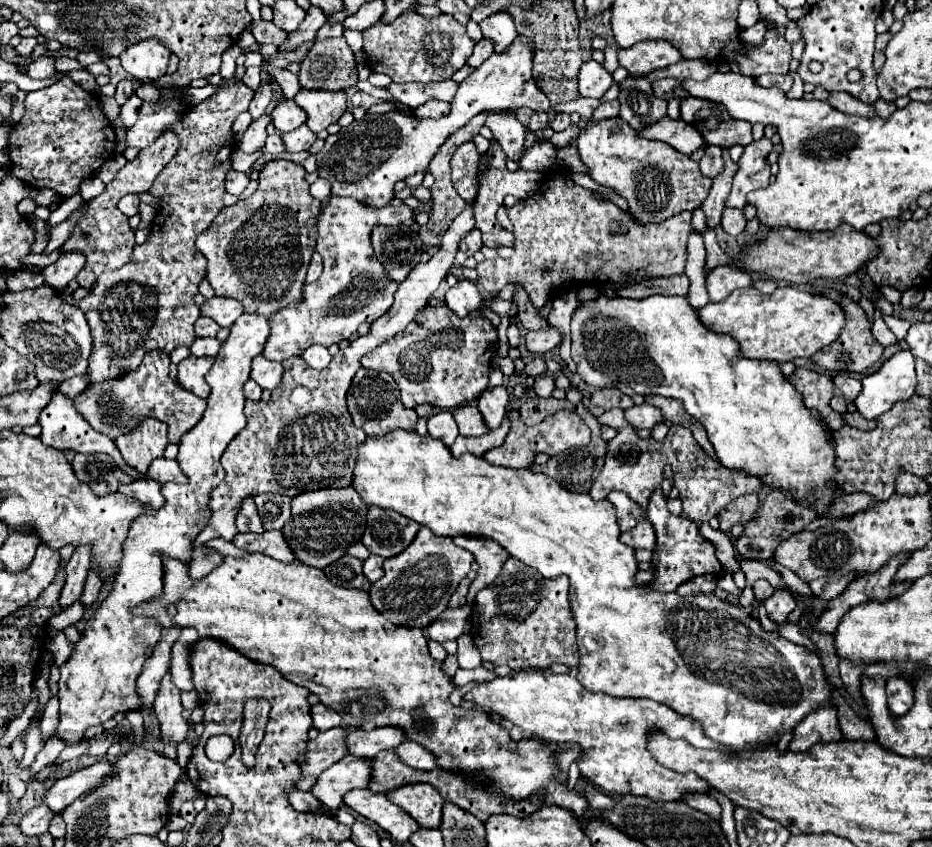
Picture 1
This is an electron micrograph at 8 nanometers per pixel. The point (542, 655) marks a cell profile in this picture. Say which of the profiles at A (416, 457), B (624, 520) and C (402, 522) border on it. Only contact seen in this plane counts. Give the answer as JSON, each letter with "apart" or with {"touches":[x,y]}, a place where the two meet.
{"A":{"touches":[568,598]},"B":"apart","C":"apart"}

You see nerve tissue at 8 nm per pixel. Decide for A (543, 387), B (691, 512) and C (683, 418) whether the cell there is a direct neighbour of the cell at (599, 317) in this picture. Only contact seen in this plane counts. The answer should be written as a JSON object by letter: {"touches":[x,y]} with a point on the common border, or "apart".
{"A":"apart","B":{"touches":[738,470]},"C":{"touches":[689,414]}}

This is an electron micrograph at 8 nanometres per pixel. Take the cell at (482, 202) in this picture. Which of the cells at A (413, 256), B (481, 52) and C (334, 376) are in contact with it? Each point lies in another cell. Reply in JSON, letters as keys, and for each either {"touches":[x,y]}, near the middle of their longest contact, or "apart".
{"A":"apart","B":"apart","C":{"touches":[472,214]}}

